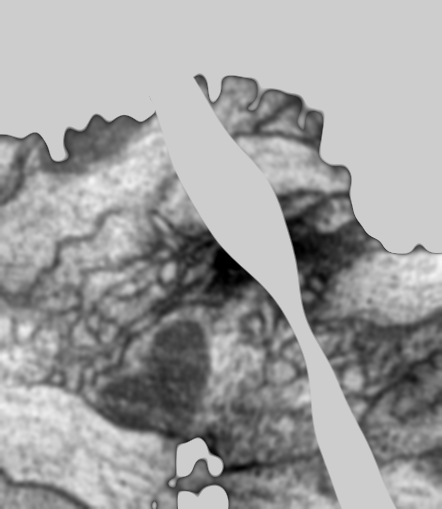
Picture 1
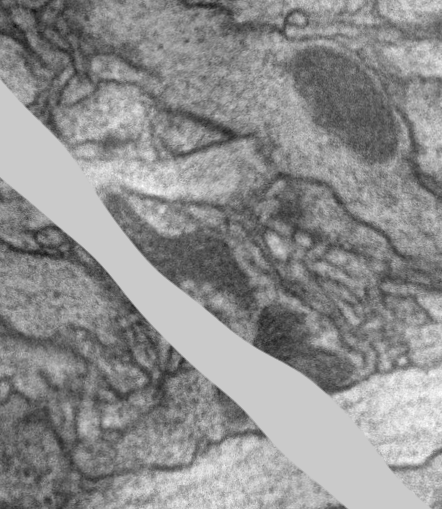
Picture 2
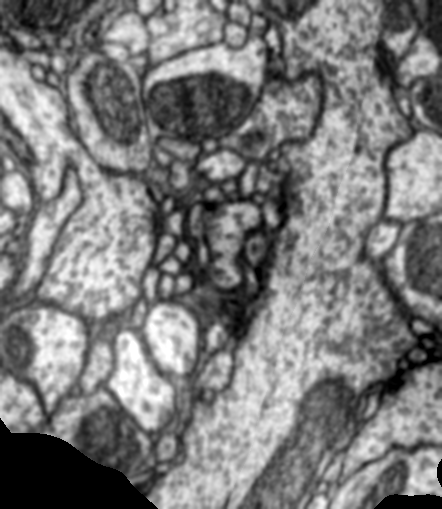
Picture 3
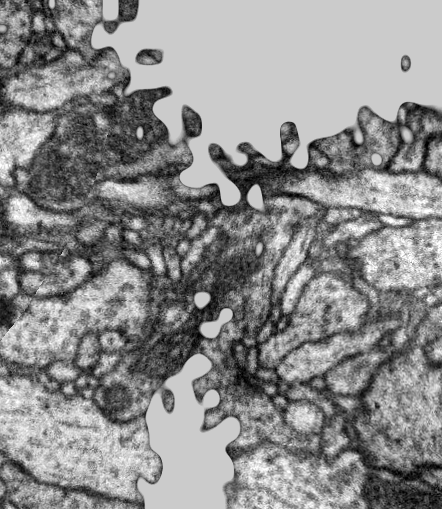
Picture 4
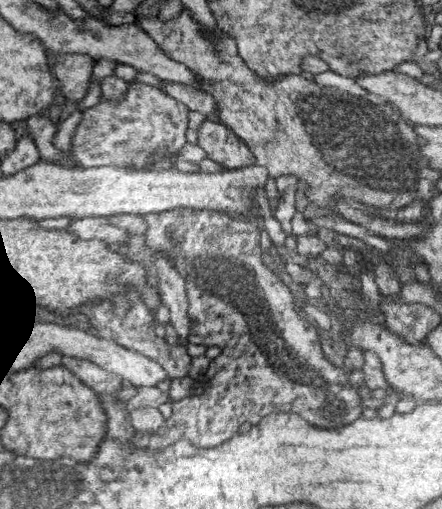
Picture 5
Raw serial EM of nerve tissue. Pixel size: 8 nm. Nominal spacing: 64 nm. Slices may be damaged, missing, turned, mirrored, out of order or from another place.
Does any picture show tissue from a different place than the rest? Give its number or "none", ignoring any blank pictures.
3

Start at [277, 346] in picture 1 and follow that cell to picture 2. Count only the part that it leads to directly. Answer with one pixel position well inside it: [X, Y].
[143, 355]

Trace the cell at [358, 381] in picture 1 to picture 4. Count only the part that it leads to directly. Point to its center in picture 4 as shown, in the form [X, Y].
[303, 417]

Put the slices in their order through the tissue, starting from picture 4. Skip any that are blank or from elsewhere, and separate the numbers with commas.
4, 5, 2, 1

